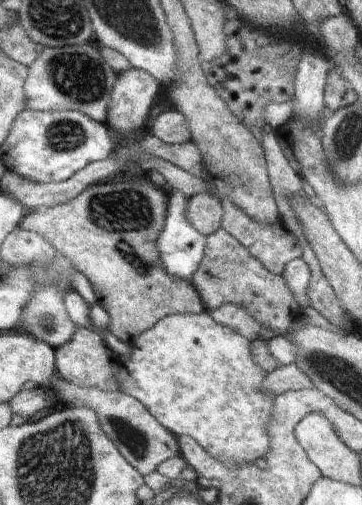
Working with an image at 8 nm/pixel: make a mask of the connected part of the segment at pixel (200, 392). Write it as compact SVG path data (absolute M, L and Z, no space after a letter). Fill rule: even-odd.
M207 310L199 313L177 313L171 314L159 319L157 323L143 332L138 339L131 343L131 355L120 364L119 373L117 373L117 381L121 391L129 394L131 397L138 399L150 412L155 416L159 423L163 424L171 433L177 436L189 436L195 439L209 455L213 455L217 461L221 461L227 467L241 467L241 463L254 463L259 457L267 455L269 449L269 435L267 435L267 423L271 417L271 409L275 403L277 395L271 393L263 393L261 383L263 379L267 379L267 371L257 365L251 353L251 341L245 339L241 333L219 325Z

